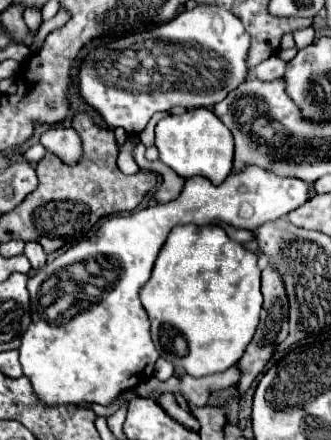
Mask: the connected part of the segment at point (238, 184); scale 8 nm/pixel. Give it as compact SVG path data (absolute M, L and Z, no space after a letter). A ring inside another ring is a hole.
M249 165L243 173L231 173L227 177L227 181L223 181L221 185L213 185L211 181L207 181L205 177L191 177L185 181L185 187L181 191L181 195L175 201L163 203L163 205L153 205L147 209L141 209L129 217L111 217L95 232L84 237L81 241L73 243L72 246L58 256L52 263L45 266L46 274L51 276L63 269L67 265L77 262L84 262L87 259L95 259L97 255L105 255L105 257L115 257L119 261L119 279L113 285L111 291L103 291L103 299L101 303L91 303L89 309L75 309L75 305L67 311L61 311L61 307L55 311L55 303L43 303L41 297L49 291L49 281L45 273L37 273L29 277L27 289L31 291L31 325L27 329L27 333L23 335L23 343L19 349L21 355L21 365L23 365L23 373L31 379L31 385L37 393L37 397L47 403L47 405L75 405L75 403L99 403L99 405L111 405L119 393L137 387L139 383L147 381L153 377L155 371L155 361L159 359L159 353L151 341L151 333L149 333L149 317L147 311L143 309L141 301L139 301L139 289L143 283L147 283L153 263L169 235L169 231L175 225L209 225L211 221L219 219L225 223L231 223L233 227L239 229L257 229L259 225L279 219L287 213L291 213L293 209L301 207L311 191L311 183L299 181L299 179L283 179L277 177L269 171L263 171L255 165Z

